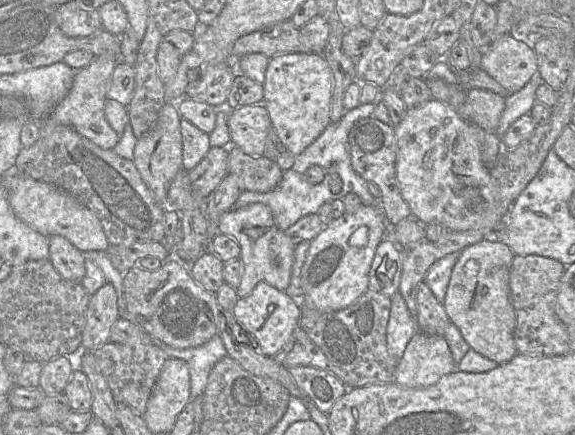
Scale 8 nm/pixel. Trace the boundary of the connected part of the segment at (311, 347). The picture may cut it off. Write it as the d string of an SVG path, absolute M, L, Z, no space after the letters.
M298 328L293 338L293 348L281 363L287 369L295 366L313 366L334 374L341 381L345 379L346 373L326 357L304 330Z

